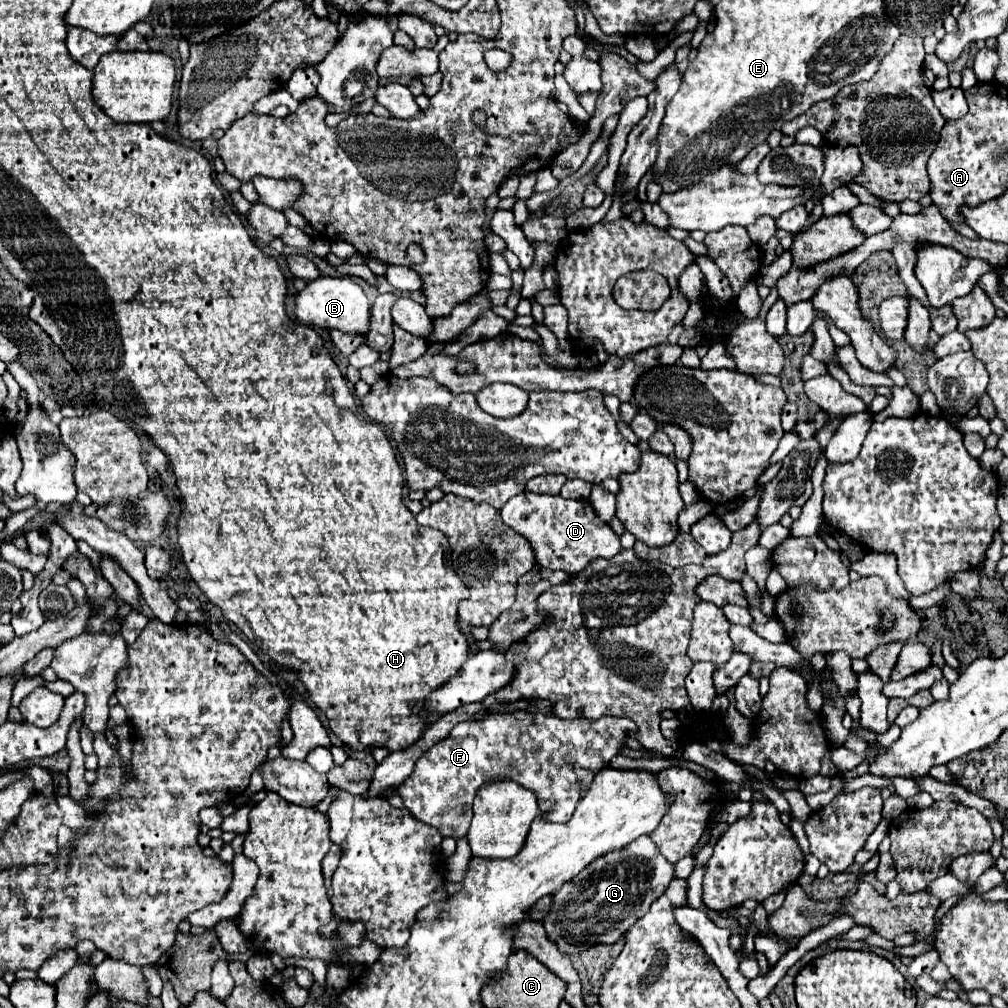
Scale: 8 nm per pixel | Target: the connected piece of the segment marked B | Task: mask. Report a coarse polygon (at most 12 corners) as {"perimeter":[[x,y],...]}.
{"perimeter":[[348,277],[310,281],[298,321],[366,333],[370,305]]}

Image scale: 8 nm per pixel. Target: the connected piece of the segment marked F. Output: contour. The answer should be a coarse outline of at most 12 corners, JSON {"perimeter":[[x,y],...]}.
{"perimeter":[[488,713],[458,723],[398,787],[462,839],[486,781],[570,821],[634,721]]}

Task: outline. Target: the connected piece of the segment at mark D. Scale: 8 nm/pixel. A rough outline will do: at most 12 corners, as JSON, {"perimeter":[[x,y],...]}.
{"perimeter":[[520,493],[502,521],[544,569],[578,575],[622,551],[590,503]]}

